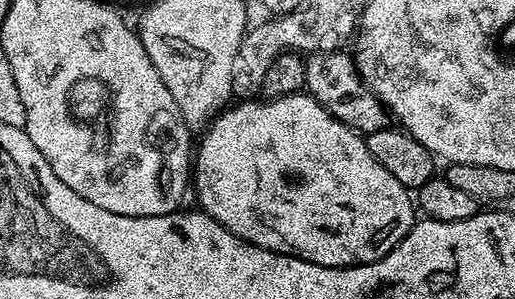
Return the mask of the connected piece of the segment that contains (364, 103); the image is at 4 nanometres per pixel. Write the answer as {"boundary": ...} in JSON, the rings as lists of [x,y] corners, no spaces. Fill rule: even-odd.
{"boundary":[[[349,53],[310,54],[305,63],[305,93],[311,94],[337,122],[344,123],[351,130],[357,130],[363,136],[387,129],[388,111],[382,101],[366,89],[358,74],[358,67]]]}

